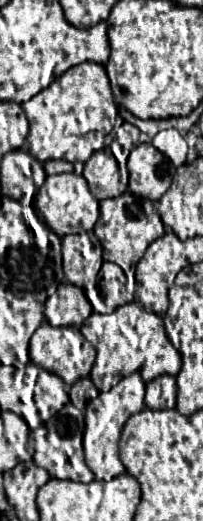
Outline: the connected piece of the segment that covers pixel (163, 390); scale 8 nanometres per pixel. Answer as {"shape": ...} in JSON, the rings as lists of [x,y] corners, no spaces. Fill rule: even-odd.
{"shape":[[[170,375],[156,377],[146,385],[144,403],[148,409],[174,409],[176,407],[176,379]]]}

